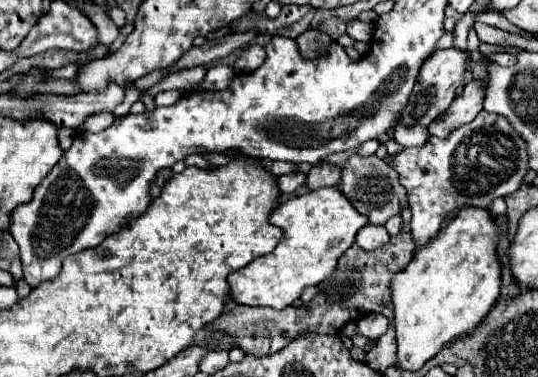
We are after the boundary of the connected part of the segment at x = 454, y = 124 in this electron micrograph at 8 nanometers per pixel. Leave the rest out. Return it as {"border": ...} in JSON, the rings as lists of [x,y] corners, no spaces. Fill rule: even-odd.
{"border":[[[472,81],[464,87],[464,93],[452,101],[446,113],[434,121],[428,131],[434,137],[446,139],[454,129],[458,129],[464,123],[470,123],[480,111],[482,111],[482,101],[484,101],[484,87],[480,81]]]}

